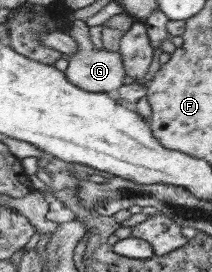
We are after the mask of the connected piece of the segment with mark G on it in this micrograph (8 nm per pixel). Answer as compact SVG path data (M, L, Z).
M73 19L64 32L77 42L77 51L73 55L69 55L67 67L64 71L68 81L89 93L113 94L121 86L121 80L123 80L123 75L125 75L119 51L95 48L89 41L87 25L85 25L83 20Z

